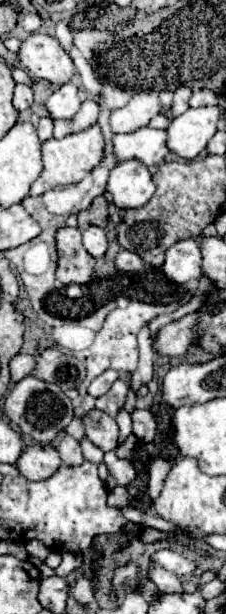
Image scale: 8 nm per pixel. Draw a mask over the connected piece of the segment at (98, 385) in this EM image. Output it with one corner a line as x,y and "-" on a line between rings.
109,369
109,371
105,371
105,373
101,373
97,379
93,379
93,383
89,385
89,395
93,395
93,397
101,397
101,395
105,395
109,389
111,389
111,385
119,379
121,375
117,373
117,371
113,371
113,369

